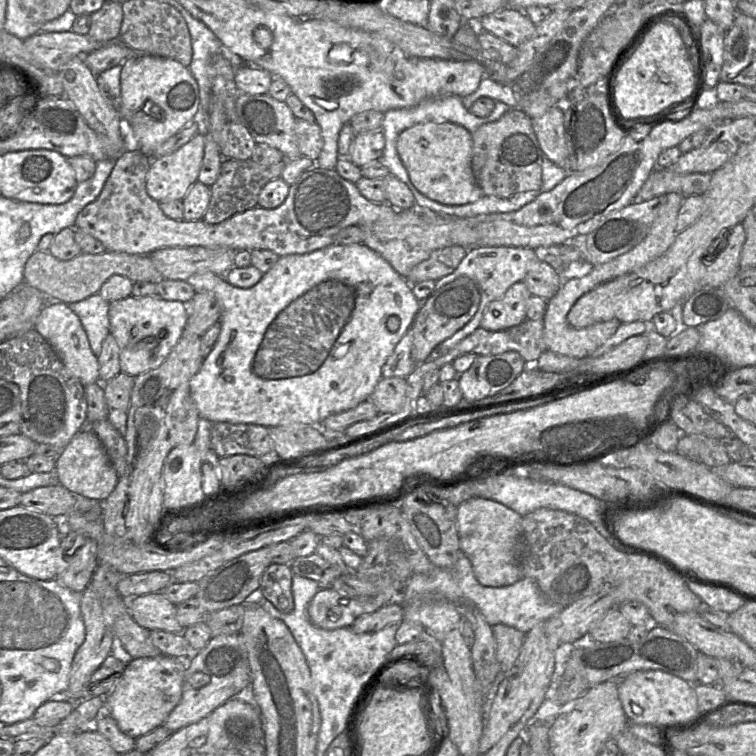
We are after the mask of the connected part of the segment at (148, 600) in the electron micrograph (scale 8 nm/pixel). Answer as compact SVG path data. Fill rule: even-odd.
M162 592L136 596L128 601L133 619L147 630L163 630L182 634L184 628L176 617L176 605Z

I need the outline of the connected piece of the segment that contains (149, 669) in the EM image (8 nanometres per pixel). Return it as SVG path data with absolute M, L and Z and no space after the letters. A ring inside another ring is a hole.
M166 655L131 659L113 690L105 697L105 712L117 722L119 729L126 735L137 739L164 724L170 713L182 698L183 679L186 662Z

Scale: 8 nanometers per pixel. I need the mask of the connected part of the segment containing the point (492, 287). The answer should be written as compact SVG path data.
M475 247L468 249L466 256L462 259L458 267L448 277L438 282L438 288L454 281L458 277L468 276L475 280L480 289L480 303L474 317L466 323L461 329L454 333L451 337L447 338L439 345L437 345L430 353L428 360L434 361L439 357L445 355L450 351L458 342L465 337L472 334L476 329L481 326L481 320L487 306L494 300L501 298L505 292L515 283L524 280L527 273L532 267L537 266L541 261L540 251L524 248L524 247Z

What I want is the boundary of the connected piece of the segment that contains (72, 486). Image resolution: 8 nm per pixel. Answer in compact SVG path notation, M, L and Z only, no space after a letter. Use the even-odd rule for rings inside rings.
M89 428L78 432L60 453L56 468L56 480L74 495L98 501L105 500L114 490L118 475L96 434Z

